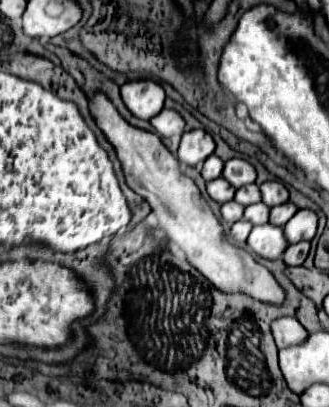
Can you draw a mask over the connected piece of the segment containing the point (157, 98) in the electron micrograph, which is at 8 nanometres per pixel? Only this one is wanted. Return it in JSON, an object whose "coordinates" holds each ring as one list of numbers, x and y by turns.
{"coordinates":[[136,79,128,81,122,87,122,99,126,107,140,119,152,119,164,107,164,89,160,83,152,79]]}

